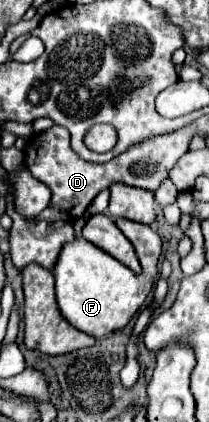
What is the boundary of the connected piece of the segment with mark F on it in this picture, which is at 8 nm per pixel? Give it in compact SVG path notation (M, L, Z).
M120 219L116 221L116 225L132 241L143 273L136 275L126 265L112 259L108 253L102 253L102 249L94 247L90 241L84 239L76 239L64 245L56 267L52 269L56 277L56 299L62 315L78 331L84 331L96 339L120 331L122 327L128 325L134 313L144 305L158 276L157 263L162 252L160 235L152 231L148 225L128 219Z

